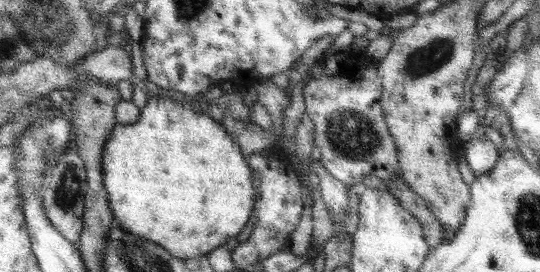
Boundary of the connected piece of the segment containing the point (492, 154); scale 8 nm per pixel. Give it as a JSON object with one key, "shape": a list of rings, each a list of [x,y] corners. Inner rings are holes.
{"shape":[[[481,133],[473,136],[470,141],[464,142],[461,147],[463,149],[460,150],[466,154],[466,162],[475,176],[486,174],[490,168],[494,168],[499,158],[497,146]]]}

